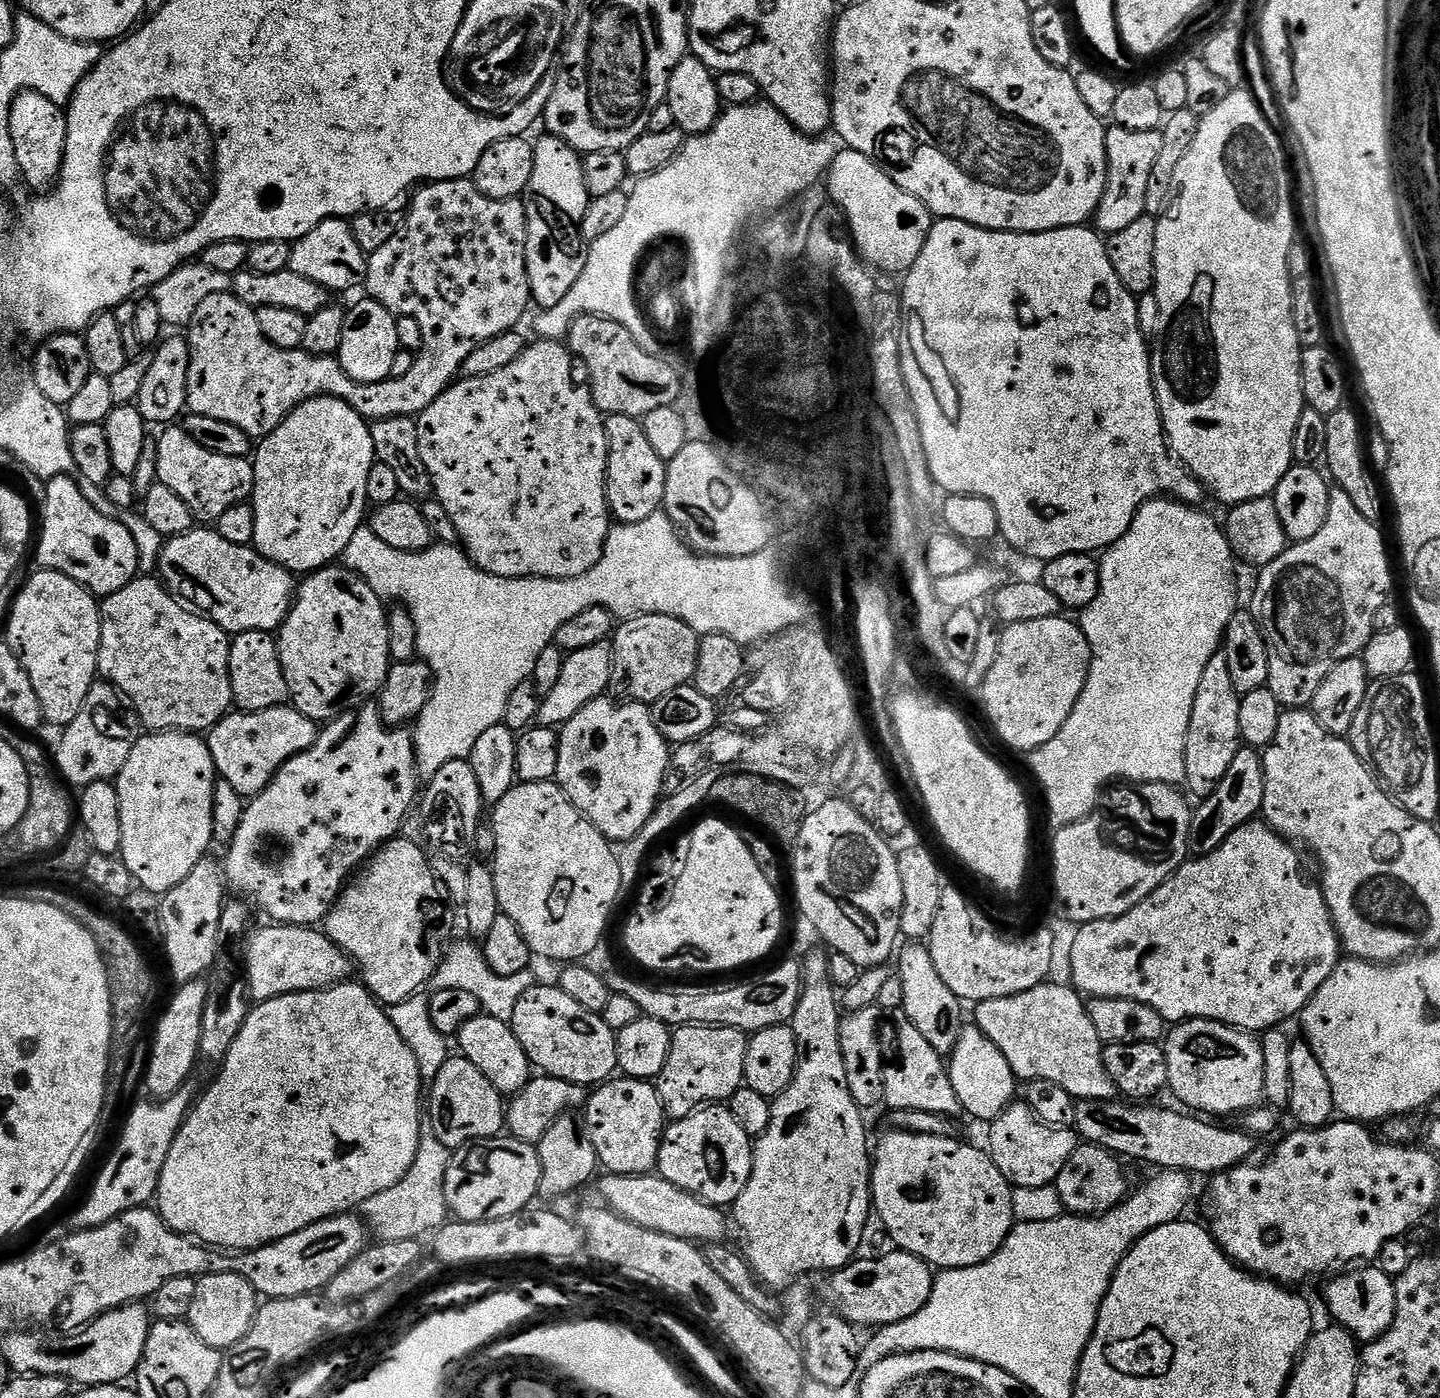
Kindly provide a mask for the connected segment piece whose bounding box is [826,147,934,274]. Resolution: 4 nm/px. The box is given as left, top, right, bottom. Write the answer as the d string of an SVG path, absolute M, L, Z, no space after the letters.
M849 147L837 151L828 167L826 189L831 203L843 212L850 239L865 264L873 269L885 268L888 272L899 274L907 273L914 266L918 254L922 254L922 246L926 246L926 238L934 223L932 213L922 202L918 202L918 198L914 198L914 194L906 194L906 190L902 190L902 186L898 186L876 163L866 158L866 154L858 154Z

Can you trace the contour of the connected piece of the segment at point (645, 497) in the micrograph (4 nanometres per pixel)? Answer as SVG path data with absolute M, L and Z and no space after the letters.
M608 416L604 425L608 435L608 507L619 523L637 524L661 511L668 466L650 446L637 417Z

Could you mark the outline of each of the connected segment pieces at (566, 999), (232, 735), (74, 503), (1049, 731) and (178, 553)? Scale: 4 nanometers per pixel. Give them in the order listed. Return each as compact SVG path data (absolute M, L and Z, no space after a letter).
M533 983L532 988L526 990L522 998L518 998L518 1006L514 1006L514 1018L510 1023L518 1042L522 1042L522 1050L526 1050L533 1069L539 1070L543 1075L585 1086L599 1086L617 1075L616 1033L610 1030L610 1026L606 1026L601 1013L584 1009L555 983Z
M281 706L257 712L233 711L211 728L206 743L214 758L217 777L230 782L240 796L251 798L276 777L290 758L314 746L317 735L317 721L306 718L306 714L294 707Z
M71 475L55 476L45 483L42 501L44 525L38 528L34 556L40 559L41 569L66 574L93 596L103 598L136 579L140 572L138 546L134 546L130 530L118 523L115 515L99 512L84 497L85 489L72 479Z
M1063 615L1054 618L1038 618L1038 622L1018 622L1009 624L1000 633L1000 645L994 666L986 674L983 687L978 696L984 699L984 712L996 732L1012 748L1024 754L1030 754L1035 748L1041 748L1070 718L1090 670L1092 655L1086 642L1086 634L1075 619L1064 620Z
M208 526L171 537L160 555L158 576L169 592L179 594L229 634L275 633L288 617L298 587L297 577L287 568L270 562L255 547L226 542Z

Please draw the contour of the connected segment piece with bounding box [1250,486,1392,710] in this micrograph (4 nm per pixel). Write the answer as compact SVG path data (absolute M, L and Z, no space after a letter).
M1332 486L1328 490L1328 509L1326 510L1326 522L1322 522L1322 530L1318 530L1318 534L1314 534L1314 538L1295 541L1285 549L1280 557L1274 558L1268 565L1259 569L1260 577L1256 580L1256 593L1252 596L1250 611L1252 617L1258 622L1268 647L1268 682L1266 686L1272 691L1274 698L1278 698L1281 709L1308 708L1314 694L1318 694L1318 686L1322 686L1322 678L1326 678L1326 674L1330 674L1330 670L1334 670L1334 666L1338 666L1338 662L1351 656L1360 656L1364 647L1370 642L1374 631L1372 626L1374 614L1383 604L1389 603L1388 591L1392 588L1392 568L1388 565L1388 548L1384 545L1384 536L1379 532L1380 530L1377 525L1370 523L1356 509L1354 501L1346 495L1346 490Z

